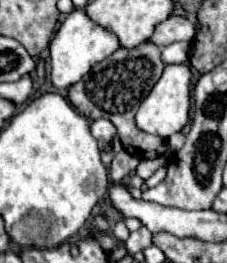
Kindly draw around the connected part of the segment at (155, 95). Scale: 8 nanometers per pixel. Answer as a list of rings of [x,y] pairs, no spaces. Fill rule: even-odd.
[[[167,64],[163,76],[139,106],[139,112],[135,116],[137,126],[149,134],[161,134],[163,138],[169,138],[171,134],[179,132],[189,122],[191,110],[189,86],[191,86],[191,68],[187,64]]]

